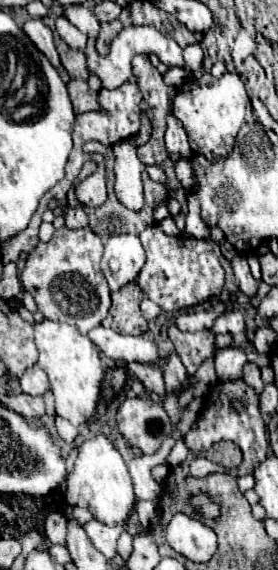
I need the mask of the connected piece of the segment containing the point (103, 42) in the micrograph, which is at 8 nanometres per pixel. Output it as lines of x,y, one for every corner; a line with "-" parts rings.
103,23
101,24
99,37
97,38
96,41
96,49
101,56
105,56
108,53
110,43
117,34
118,34
117,32
115,31
109,32
109,30
106,33
103,29

